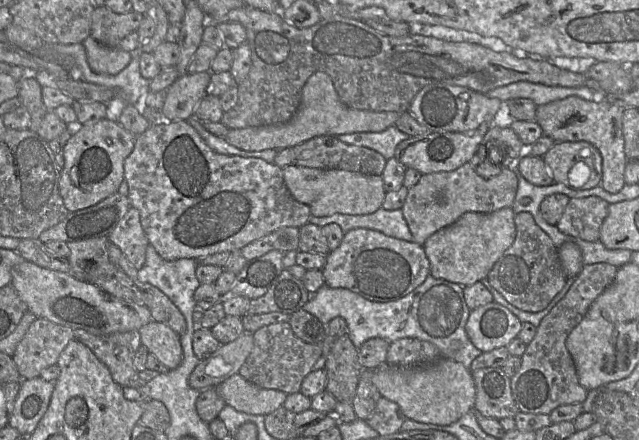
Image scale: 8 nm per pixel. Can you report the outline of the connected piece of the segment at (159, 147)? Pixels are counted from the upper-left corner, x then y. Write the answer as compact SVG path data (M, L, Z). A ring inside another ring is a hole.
M186 120L170 121L161 125L151 125L142 134L136 136L134 149L124 162L124 176L128 182L128 200L130 206L139 211L140 222L150 245L167 261L174 261L181 258L199 259L216 253L231 253L235 250L241 250L247 244L279 228L301 228L309 223L309 219L312 215L309 206L295 200L289 192L284 182L284 174L281 167L260 158L219 154L207 145L198 132Z

